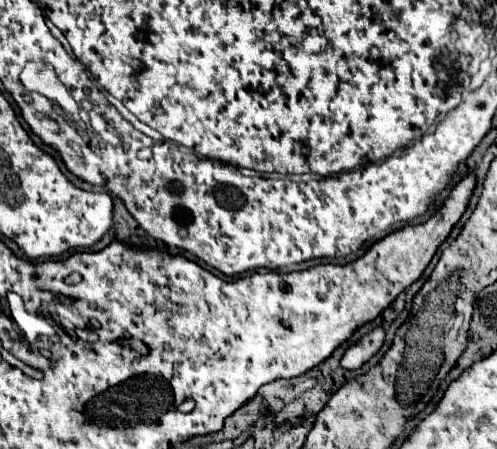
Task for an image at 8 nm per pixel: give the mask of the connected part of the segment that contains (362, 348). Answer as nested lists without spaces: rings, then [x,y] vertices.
[[[375,328],[373,332],[365,334],[355,346],[351,346],[343,358],[341,358],[341,366],[345,370],[355,370],[355,368],[361,368],[373,354],[377,354],[377,350],[381,348],[385,340],[385,332],[383,328]]]

